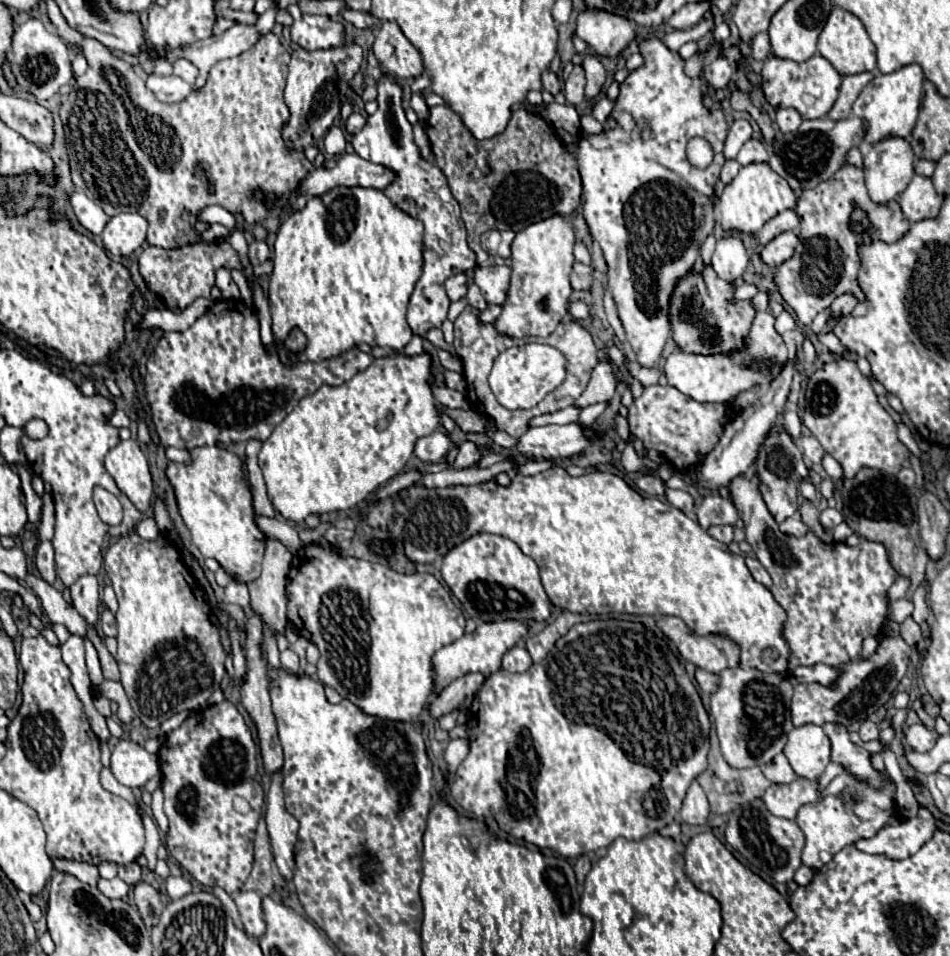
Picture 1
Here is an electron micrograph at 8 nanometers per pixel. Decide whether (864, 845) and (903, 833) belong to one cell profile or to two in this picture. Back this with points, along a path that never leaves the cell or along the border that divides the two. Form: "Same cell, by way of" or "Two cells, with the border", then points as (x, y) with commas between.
Same cell, by way of (866, 846), (892, 830)

